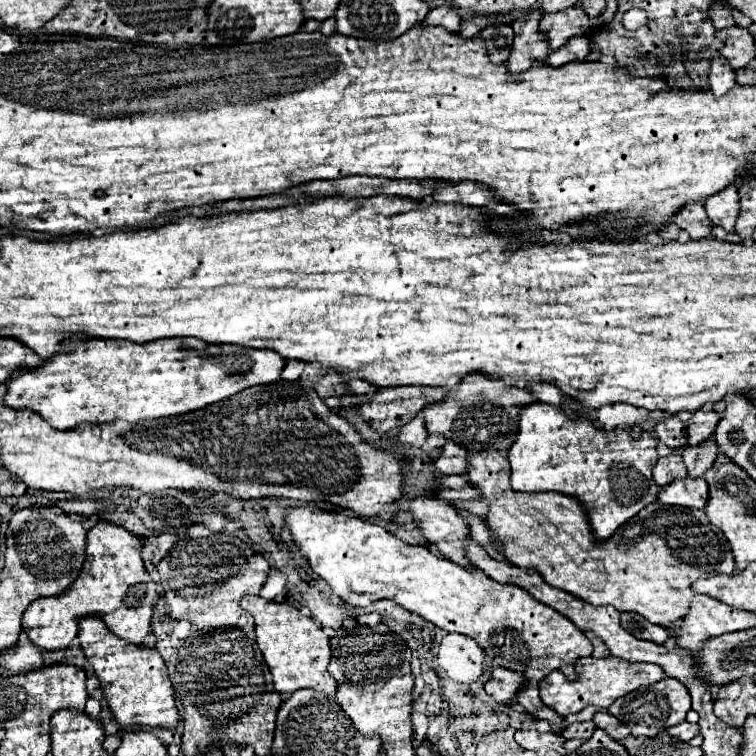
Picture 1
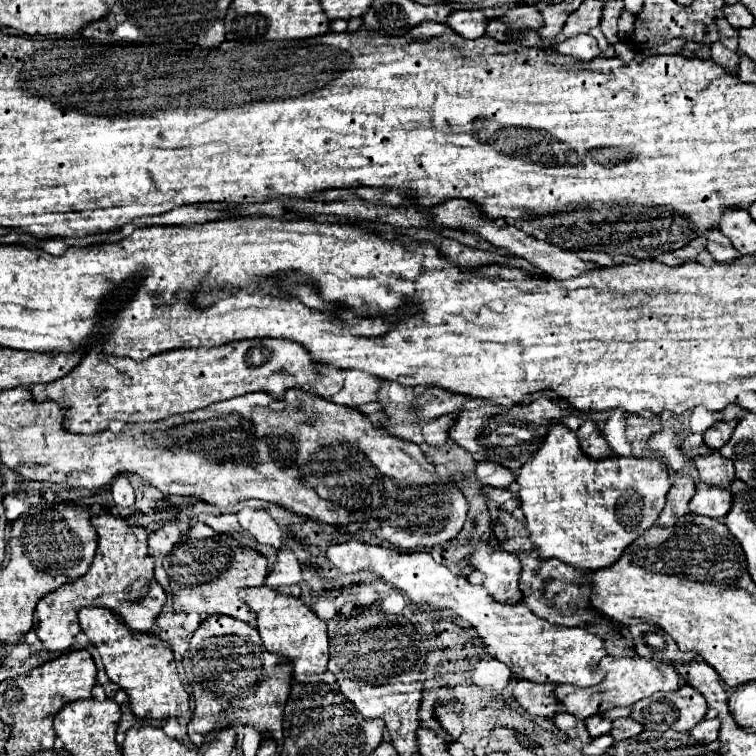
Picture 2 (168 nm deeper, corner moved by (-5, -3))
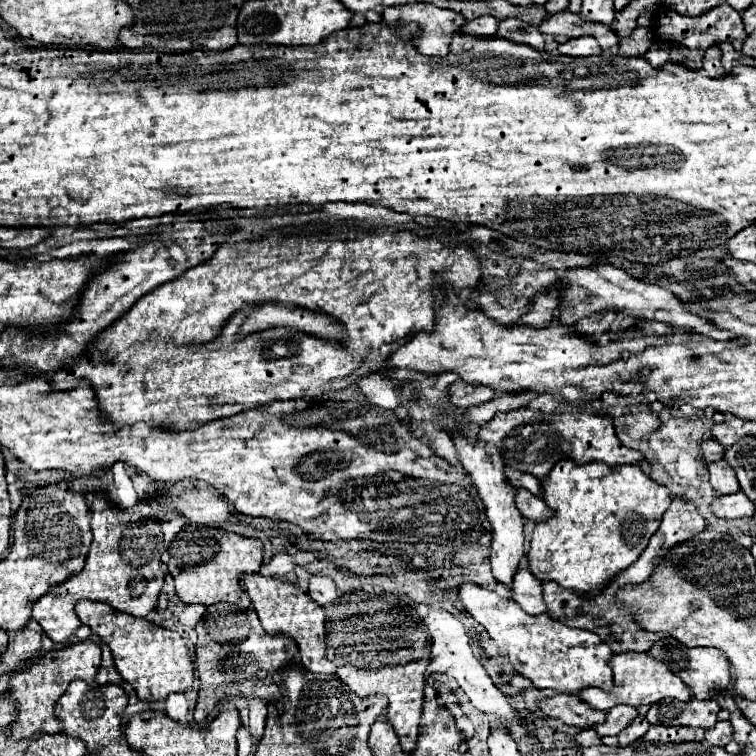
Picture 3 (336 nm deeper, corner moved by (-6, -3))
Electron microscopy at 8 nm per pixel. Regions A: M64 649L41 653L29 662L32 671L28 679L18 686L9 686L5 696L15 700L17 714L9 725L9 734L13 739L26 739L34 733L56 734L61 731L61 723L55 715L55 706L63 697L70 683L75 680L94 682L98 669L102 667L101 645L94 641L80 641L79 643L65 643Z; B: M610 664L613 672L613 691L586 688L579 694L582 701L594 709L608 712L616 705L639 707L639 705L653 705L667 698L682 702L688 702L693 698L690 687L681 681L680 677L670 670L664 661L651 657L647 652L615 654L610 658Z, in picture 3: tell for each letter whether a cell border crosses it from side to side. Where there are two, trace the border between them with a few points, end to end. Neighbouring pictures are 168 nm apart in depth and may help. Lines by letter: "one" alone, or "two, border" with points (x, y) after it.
A: one
B: one

